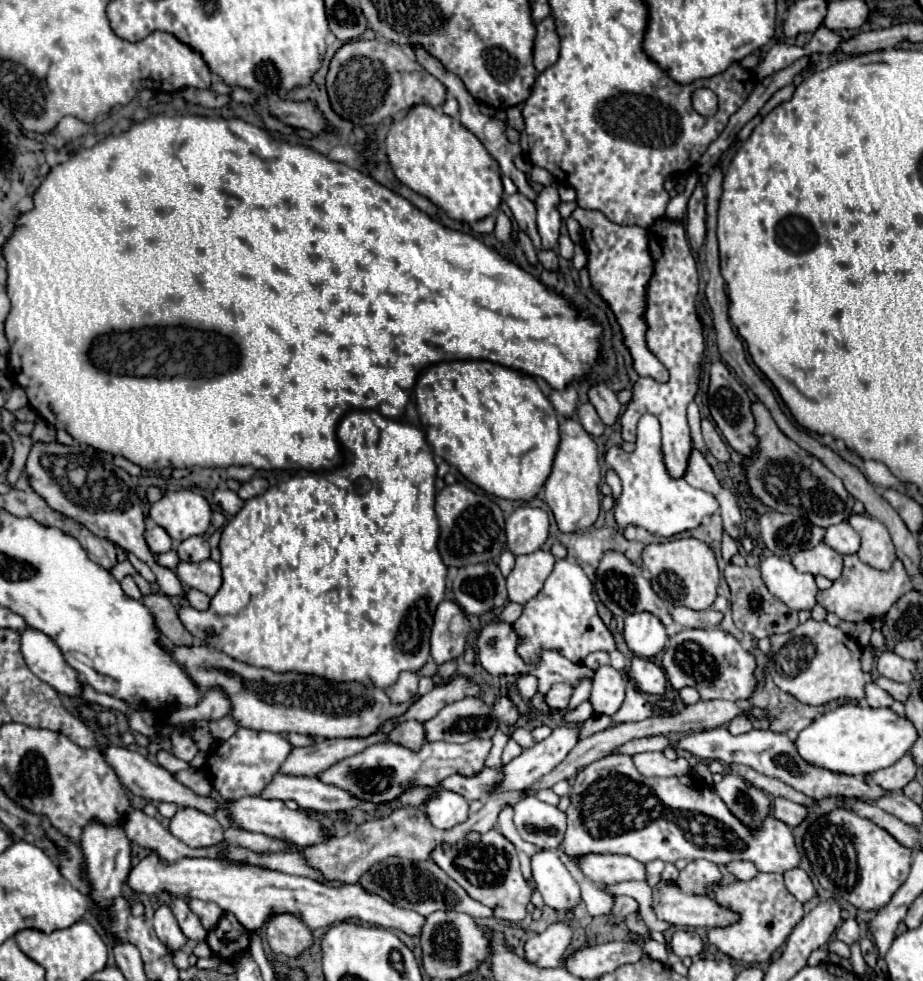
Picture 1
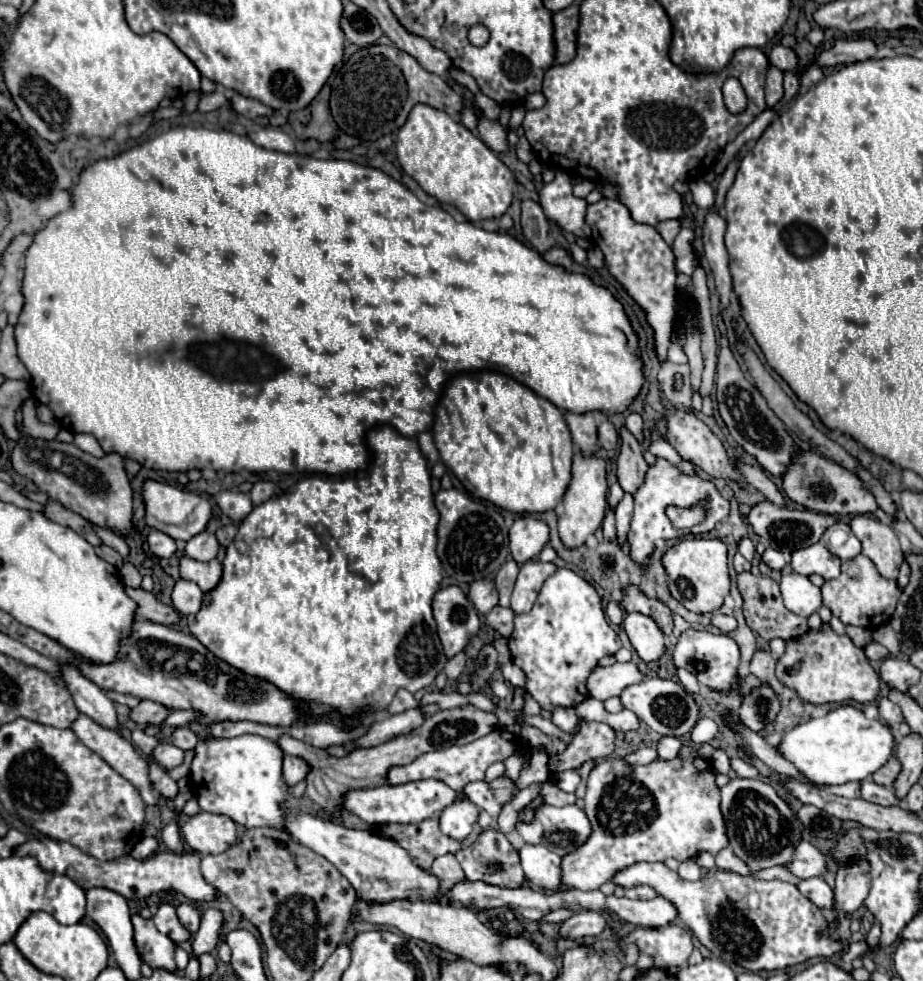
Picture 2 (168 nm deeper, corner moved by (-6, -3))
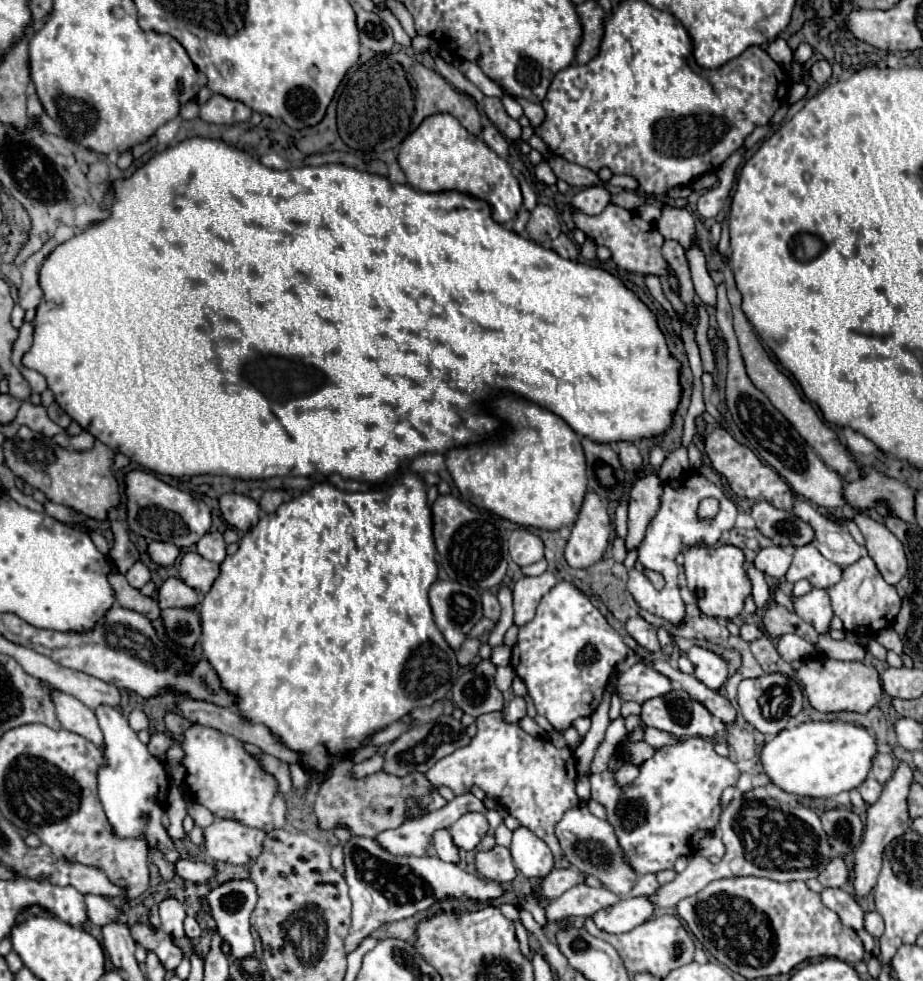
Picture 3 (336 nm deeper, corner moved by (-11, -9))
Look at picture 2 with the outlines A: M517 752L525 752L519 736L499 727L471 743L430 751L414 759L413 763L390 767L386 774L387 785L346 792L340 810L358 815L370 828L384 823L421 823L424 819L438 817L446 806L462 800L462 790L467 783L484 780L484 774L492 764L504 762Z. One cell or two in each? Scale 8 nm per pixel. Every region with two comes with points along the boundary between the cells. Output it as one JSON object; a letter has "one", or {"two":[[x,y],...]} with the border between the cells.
{"A":{"two":[[387,784],[397,785],[423,778],[438,778],[447,785],[461,791]]}}

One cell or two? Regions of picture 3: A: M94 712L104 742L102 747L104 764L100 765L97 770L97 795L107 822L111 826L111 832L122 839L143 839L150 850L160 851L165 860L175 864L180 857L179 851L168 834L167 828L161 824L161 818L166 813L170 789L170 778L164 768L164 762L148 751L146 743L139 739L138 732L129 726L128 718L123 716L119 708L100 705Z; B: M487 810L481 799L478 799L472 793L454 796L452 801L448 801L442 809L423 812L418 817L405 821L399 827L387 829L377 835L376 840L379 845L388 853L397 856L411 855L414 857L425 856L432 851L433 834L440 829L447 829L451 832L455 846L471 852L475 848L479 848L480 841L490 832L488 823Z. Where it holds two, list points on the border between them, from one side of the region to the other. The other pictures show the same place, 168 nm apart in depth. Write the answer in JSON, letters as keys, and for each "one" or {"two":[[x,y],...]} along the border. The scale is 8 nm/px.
{"A":"one","B":{"two":[[486,812],[465,812],[449,829]]}}

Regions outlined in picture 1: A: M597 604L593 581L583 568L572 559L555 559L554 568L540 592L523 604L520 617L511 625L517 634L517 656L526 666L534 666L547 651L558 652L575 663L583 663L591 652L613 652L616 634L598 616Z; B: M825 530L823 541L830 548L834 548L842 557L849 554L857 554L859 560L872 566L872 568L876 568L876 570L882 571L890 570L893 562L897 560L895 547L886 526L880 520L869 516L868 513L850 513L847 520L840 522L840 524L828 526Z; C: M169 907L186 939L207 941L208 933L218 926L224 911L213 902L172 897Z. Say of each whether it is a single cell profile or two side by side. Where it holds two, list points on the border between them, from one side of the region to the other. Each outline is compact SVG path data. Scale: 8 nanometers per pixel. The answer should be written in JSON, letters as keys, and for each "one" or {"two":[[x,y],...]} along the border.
{"A":"one","B":{"two":[[847,520],[860,539],[857,553]]},"C":{"two":[[189,899],[188,905],[191,911],[208,932]]}}

